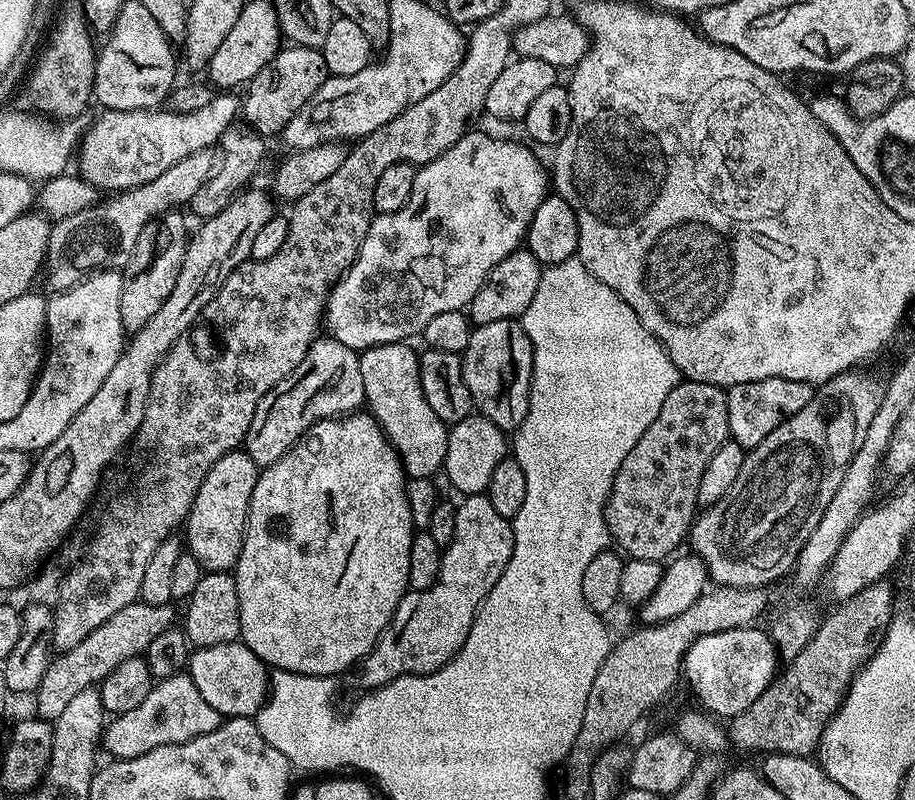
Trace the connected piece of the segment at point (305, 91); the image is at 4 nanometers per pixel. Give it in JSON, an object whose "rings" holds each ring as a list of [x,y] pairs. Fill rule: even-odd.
{"rings":[[[301,44],[295,46],[281,47],[276,53],[276,57],[254,78],[248,81],[242,92],[242,120],[245,120],[247,127],[253,133],[261,137],[279,137],[284,131],[284,127],[314,98],[314,94],[322,86],[322,82],[328,80],[330,73],[326,66],[326,58],[323,51],[318,48],[307,48]]]}

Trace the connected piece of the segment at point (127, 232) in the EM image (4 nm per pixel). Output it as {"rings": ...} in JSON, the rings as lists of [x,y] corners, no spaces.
{"rings":[[[213,149],[197,150],[195,154],[190,154],[190,158],[182,158],[182,162],[170,166],[166,174],[154,178],[149,184],[139,184],[136,188],[109,195],[112,196],[109,200],[101,199],[90,206],[90,210],[82,210],[79,214],[70,214],[70,218],[55,221],[46,261],[46,276],[48,272],[53,289],[73,288],[97,272],[123,269],[134,254],[138,236],[152,217],[161,216],[177,206],[188,206],[194,194],[215,174],[217,165],[218,156]]]}

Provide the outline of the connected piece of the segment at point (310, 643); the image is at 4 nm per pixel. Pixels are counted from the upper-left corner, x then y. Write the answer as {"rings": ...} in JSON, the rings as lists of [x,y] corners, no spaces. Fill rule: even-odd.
{"rings":[[[357,410],[346,416],[323,420],[310,426],[308,433],[296,443],[278,462],[261,471],[252,491],[248,507],[248,527],[244,530],[244,545],[234,569],[238,586],[238,610],[240,611],[240,640],[265,665],[281,672],[297,672],[311,676],[339,677],[348,667],[359,665],[380,640],[384,628],[392,621],[400,599],[409,591],[410,546],[414,525],[408,502],[406,473],[388,436],[380,429],[380,423],[367,411]]]}

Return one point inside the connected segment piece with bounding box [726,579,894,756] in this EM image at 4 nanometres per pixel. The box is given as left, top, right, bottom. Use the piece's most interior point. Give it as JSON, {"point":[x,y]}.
{"point":[789,717]}

